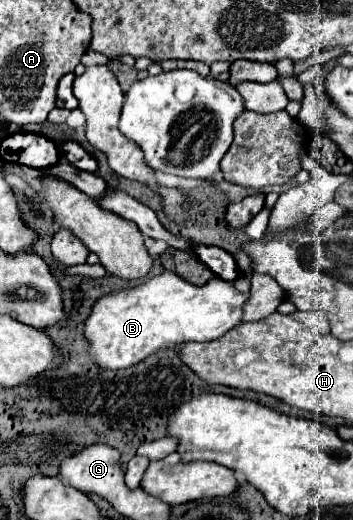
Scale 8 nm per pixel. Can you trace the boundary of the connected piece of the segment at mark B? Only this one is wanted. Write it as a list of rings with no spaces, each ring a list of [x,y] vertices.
[[[171,271],[149,277],[141,285],[107,293],[93,303],[83,323],[89,357],[101,369],[127,369],[171,345],[219,339],[241,323],[241,307],[247,297],[247,293],[235,291],[233,283],[219,277],[203,287],[191,285]]]

